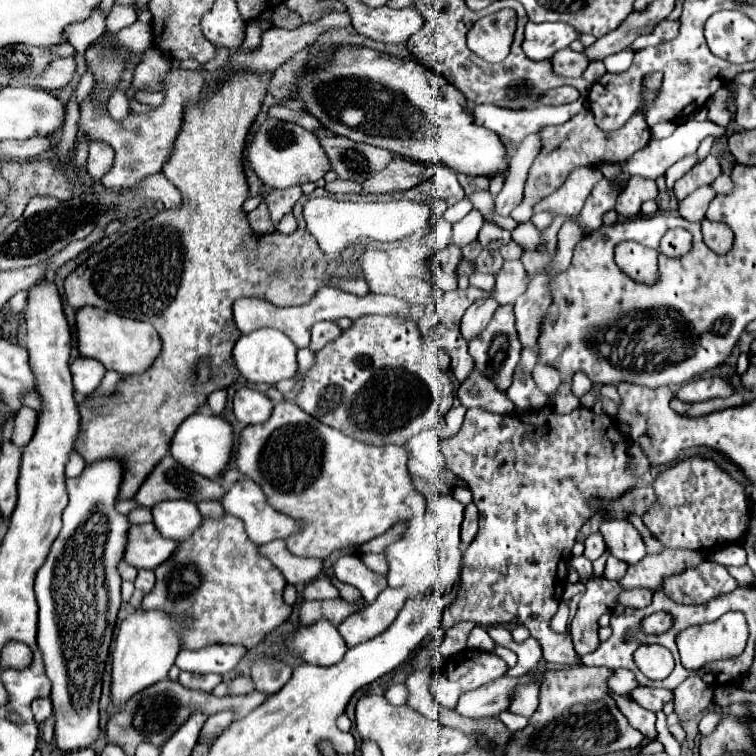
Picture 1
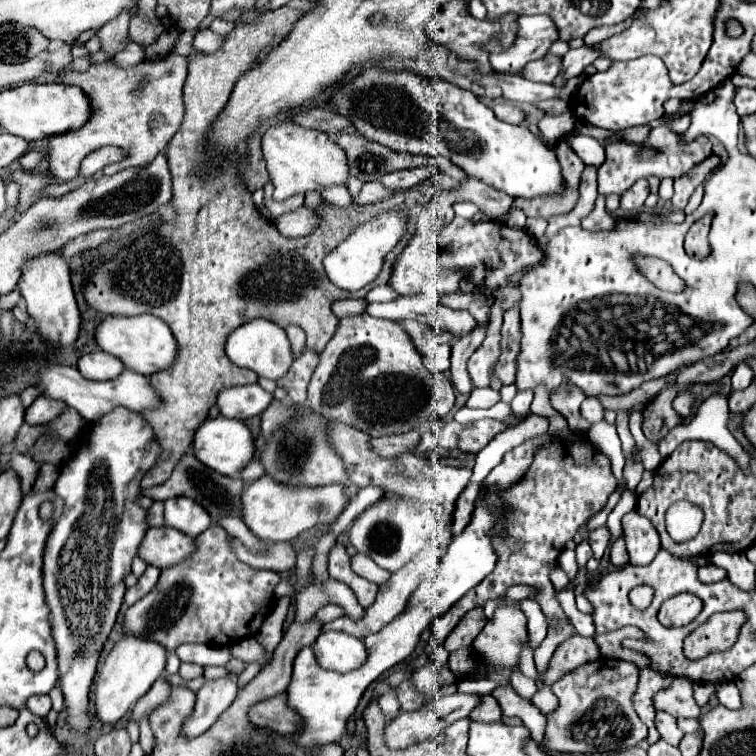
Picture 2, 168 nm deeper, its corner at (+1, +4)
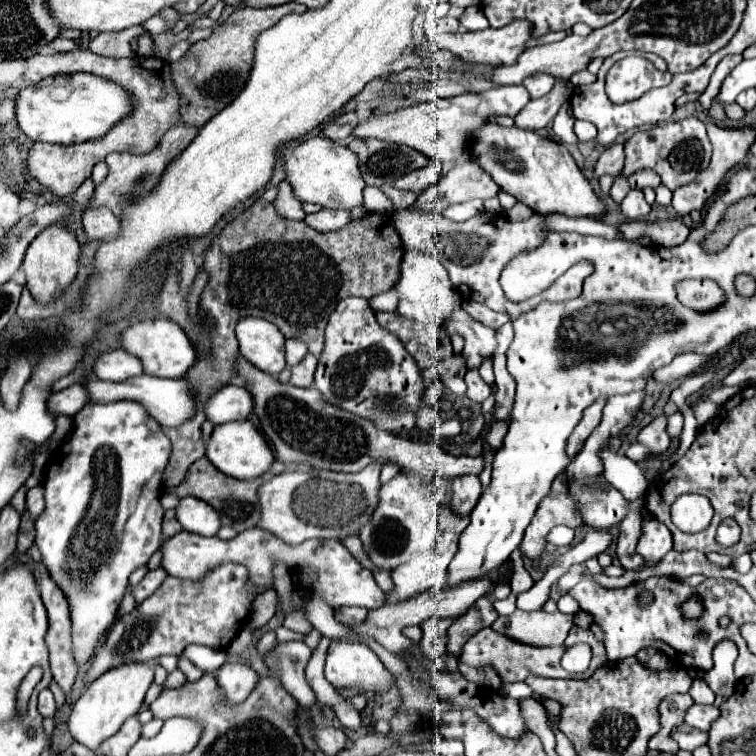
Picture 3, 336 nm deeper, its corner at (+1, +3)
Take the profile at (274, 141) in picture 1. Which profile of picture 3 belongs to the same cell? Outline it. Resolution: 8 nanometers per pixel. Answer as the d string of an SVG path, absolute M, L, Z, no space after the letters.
M306 137L304 141L282 147L284 173L294 195L300 201L318 203L328 209L352 209L362 205L364 179L358 169L358 157L342 143L334 143L326 137Z

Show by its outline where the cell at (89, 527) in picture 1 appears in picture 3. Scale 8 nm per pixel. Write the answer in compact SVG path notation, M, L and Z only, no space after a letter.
M116 401L116 403L106 403L106 405L86 405L82 411L76 413L74 417L74 431L68 437L68 441L64 441L50 457L50 465L46 471L46 481L44 481L44 491L46 491L46 509L42 511L42 515L36 519L36 547L42 553L42 563L46 565L50 577L54 577L54 583L58 585L58 589L62 589L62 593L66 593L66 599L70 601L70 621L72 621L72 655L78 667L86 665L90 661L90 657L94 655L94 647L98 645L100 637L110 629L110 625L116 619L118 613L118 605L126 593L128 587L128 577L136 567L142 567L148 563L148 559L152 557L154 551L158 551L158 547L162 545L162 531L160 531L160 523L162 523L162 507L158 503L160 499L160 477L162 471L168 463L168 455L170 455L170 441L168 437L162 433L160 425L148 417L148 413L144 411L144 407L140 403L134 401Z

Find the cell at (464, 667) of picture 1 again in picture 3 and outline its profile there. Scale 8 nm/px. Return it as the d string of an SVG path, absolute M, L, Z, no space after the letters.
M516 609L512 615L498 617L492 625L492 629L498 629L498 633L506 633L506 637L514 637L514 641L522 641L524 645L562 645L568 631L574 627L572 623L574 615L564 615L560 611L546 613L526 613Z

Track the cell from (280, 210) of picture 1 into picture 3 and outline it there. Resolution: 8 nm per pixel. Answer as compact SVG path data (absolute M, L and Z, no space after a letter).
M282 181L278 185L278 195L274 199L274 207L278 209L278 215L280 217L286 217L286 219L304 219L306 213L302 211L302 203L292 195L292 187L286 185L286 181Z

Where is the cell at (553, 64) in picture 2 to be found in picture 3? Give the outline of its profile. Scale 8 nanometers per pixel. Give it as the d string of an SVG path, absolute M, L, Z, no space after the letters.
M536 73L534 77L526 77L526 81L522 85L528 89L528 93L532 95L532 99L538 99L538 97L546 95L552 89L554 81L556 79L550 77L548 73Z

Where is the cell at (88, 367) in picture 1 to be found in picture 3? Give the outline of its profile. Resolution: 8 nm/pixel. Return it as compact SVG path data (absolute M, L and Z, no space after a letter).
M114 349L96 359L94 373L98 379L104 381L126 381L128 377L140 375L142 365L136 357L130 357L124 349Z

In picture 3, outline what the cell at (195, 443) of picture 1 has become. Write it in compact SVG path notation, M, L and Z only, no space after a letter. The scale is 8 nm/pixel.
M246 419L238 423L224 423L214 427L210 439L206 441L206 457L216 469L222 469L222 473L234 477L234 479L254 479L268 471L268 467L274 461L272 449L268 447L266 439L258 433L258 429Z

